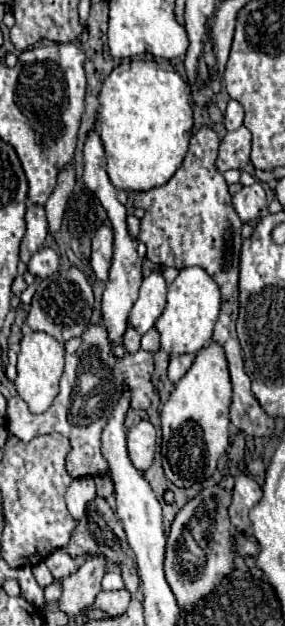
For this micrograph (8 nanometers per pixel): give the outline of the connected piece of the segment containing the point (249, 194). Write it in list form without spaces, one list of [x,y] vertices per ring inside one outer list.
[[[253,183],[251,187],[243,187],[239,193],[233,195],[233,205],[245,223],[255,221],[261,215],[261,209],[267,205],[263,187],[259,183]]]

